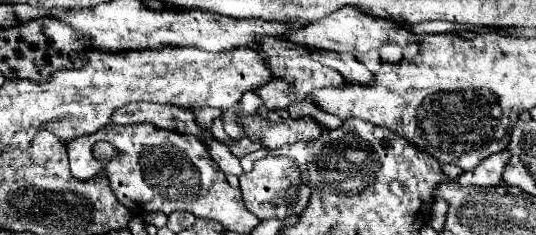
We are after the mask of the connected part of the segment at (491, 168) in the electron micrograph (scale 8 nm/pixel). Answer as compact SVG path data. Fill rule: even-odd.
M508 150L498 152L496 156L482 160L474 170L464 172L458 182L464 186L470 186L470 184L474 184L474 186L496 186L502 182L502 172L504 172L508 160L510 160Z

